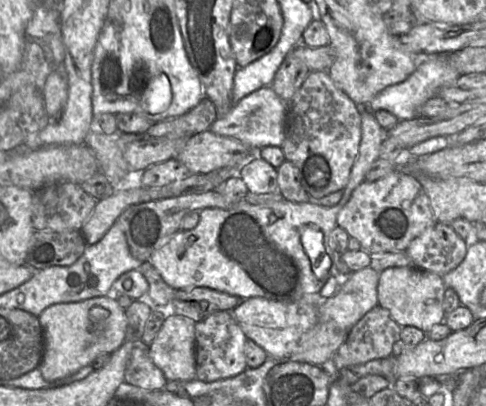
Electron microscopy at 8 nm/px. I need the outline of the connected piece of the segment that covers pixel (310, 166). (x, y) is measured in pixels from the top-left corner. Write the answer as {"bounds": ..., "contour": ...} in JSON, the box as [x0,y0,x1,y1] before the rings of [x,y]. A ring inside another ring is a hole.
{"bounds":[282,71,361,200],"contour":[[[311,71],[289,103],[282,150],[285,160],[298,168],[302,186],[312,200],[346,187],[361,142],[361,108],[336,87],[327,71]]]}

